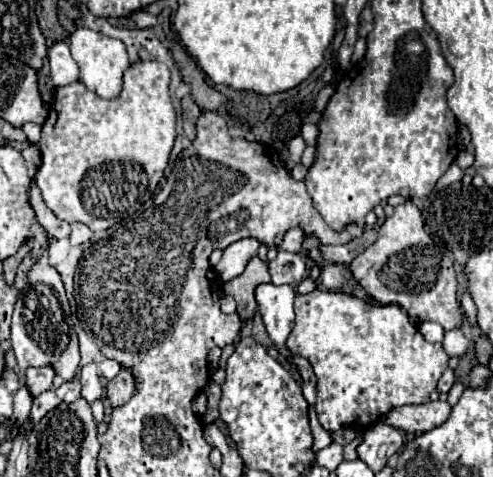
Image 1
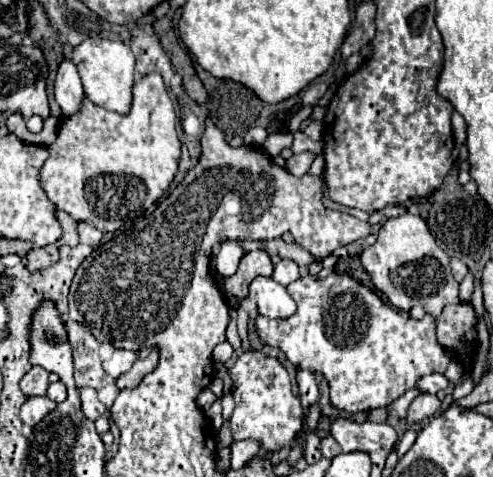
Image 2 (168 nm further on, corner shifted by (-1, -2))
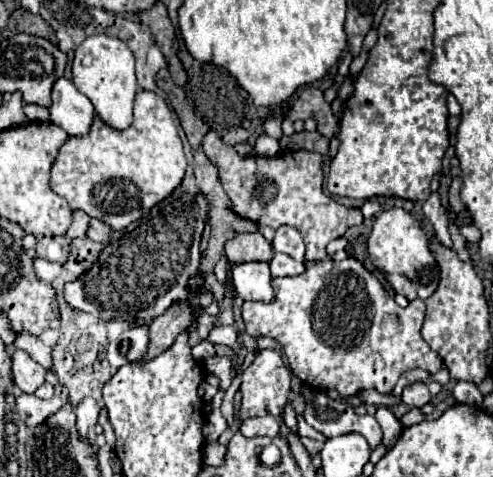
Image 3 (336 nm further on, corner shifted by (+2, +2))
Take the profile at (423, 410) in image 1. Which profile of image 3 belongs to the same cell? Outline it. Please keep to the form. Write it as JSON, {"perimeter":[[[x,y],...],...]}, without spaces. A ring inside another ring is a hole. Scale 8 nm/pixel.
{"perimeter":[[[411,384],[403,390],[401,400],[411,408],[421,408],[421,406],[431,402],[431,394],[429,394],[429,388],[425,384]]]}

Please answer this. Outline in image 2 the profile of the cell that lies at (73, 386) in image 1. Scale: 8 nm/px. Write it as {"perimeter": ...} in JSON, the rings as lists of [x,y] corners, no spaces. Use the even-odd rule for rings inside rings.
{"perimeter":[[[60,380],[54,382],[54,384],[50,384],[46,396],[48,396],[50,400],[54,400],[54,402],[64,402],[64,400],[66,400],[66,388],[64,388],[64,384],[62,384]]]}

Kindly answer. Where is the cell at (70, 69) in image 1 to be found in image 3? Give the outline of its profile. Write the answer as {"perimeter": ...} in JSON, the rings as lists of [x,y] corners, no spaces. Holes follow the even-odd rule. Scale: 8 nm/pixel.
{"perimeter":[[[59,78],[53,84],[53,106],[49,108],[51,122],[61,126],[69,136],[83,136],[89,132],[95,108],[69,78]]]}

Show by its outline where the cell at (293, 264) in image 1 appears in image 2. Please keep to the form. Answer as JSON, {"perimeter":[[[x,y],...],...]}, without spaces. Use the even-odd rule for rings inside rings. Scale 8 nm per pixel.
{"perimeter":[[[280,260],[280,262],[276,264],[276,268],[274,268],[272,278],[274,278],[278,284],[288,286],[290,282],[294,282],[294,280],[300,278],[300,274],[298,274],[298,264],[296,264],[294,260]]]}

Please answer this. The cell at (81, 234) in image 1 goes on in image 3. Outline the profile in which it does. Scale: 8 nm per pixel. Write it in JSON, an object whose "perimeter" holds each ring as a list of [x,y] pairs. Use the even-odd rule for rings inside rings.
{"perimeter":[[[91,220],[89,222],[89,230],[87,230],[87,238],[91,238],[93,242],[107,242],[111,236],[111,228],[101,222],[101,220]]]}

